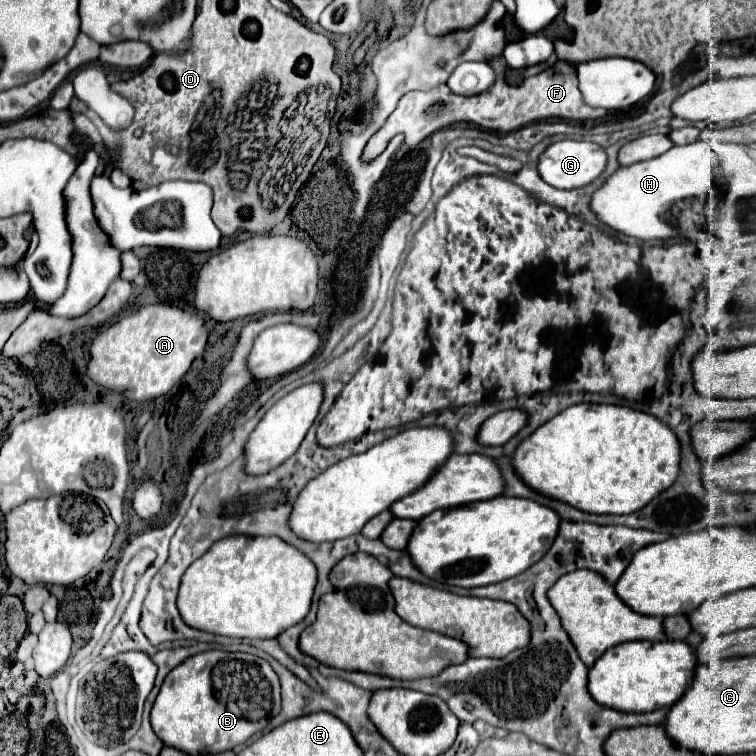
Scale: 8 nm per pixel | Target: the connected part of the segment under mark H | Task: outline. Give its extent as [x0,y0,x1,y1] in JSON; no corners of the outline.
[589,142,717,240]

